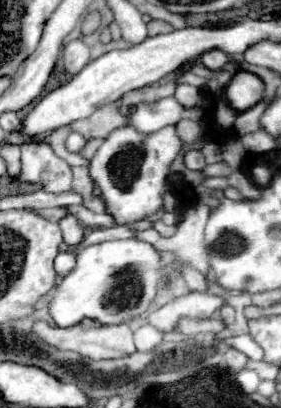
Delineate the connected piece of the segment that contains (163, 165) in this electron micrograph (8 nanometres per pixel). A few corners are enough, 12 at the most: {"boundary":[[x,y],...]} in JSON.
{"boundary":[[177,127],[115,129],[89,175],[121,225],[163,207]]}

